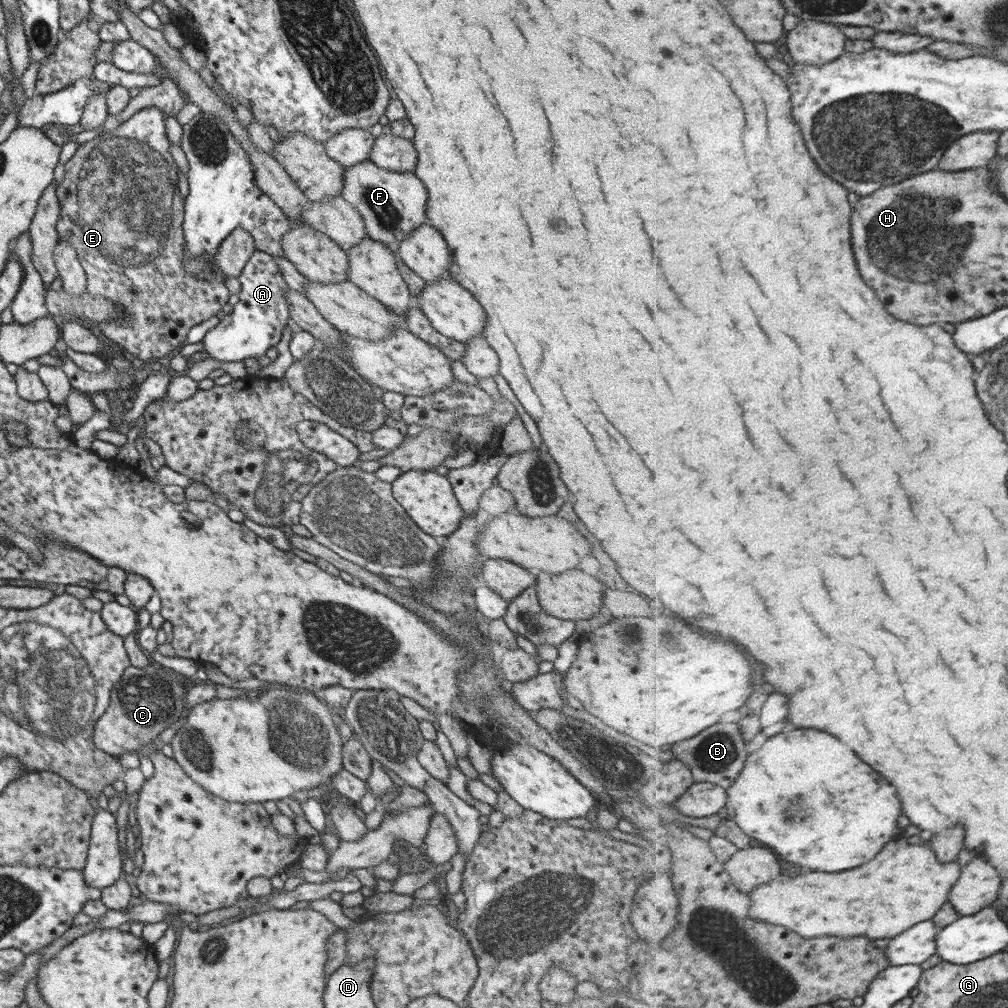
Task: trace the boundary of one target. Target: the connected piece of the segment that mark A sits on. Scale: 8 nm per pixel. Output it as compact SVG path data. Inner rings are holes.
M254 250L237 277L240 291L232 299L232 310L211 328L202 339L201 352L219 362L239 362L245 358L259 357L281 340L289 319L285 281L273 257L261 250Z

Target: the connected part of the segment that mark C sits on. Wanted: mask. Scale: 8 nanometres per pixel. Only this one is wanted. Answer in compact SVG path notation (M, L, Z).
M129 665L121 676L122 680L114 684L113 692L110 694L110 701L105 712L95 721L93 725L92 743L103 752L113 756L120 756L124 752L132 752L140 746L147 744L159 736L162 730L177 722L184 714L184 693L185 686L175 680L165 667L161 668L161 676L145 675L143 669Z

